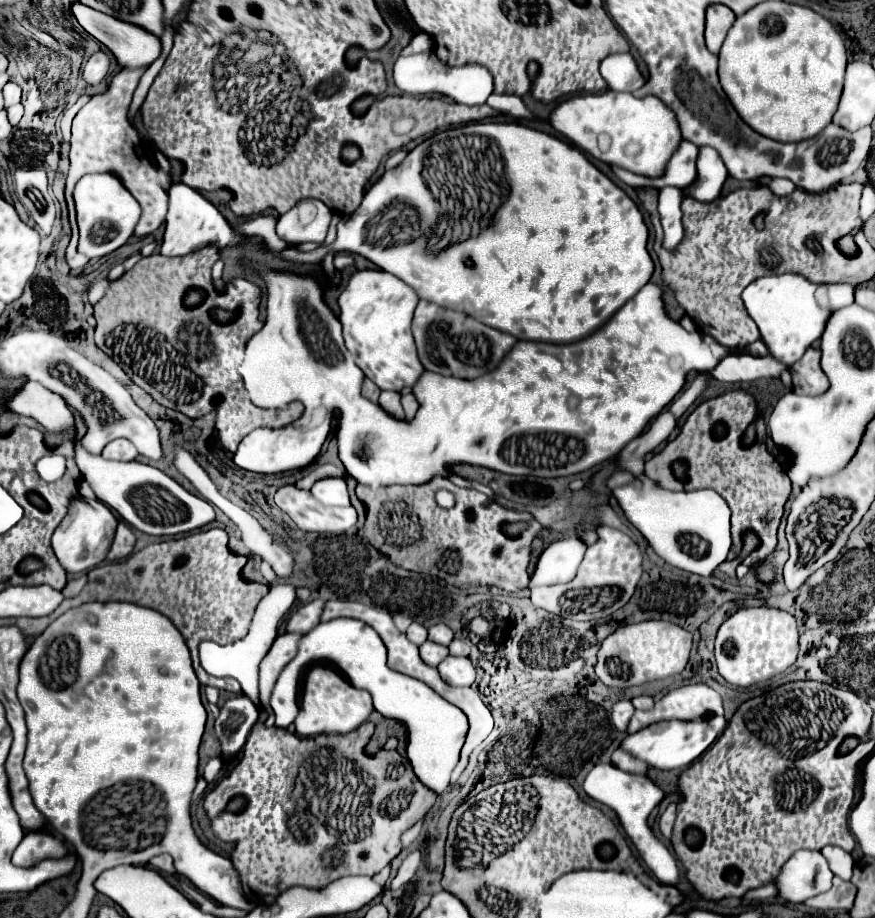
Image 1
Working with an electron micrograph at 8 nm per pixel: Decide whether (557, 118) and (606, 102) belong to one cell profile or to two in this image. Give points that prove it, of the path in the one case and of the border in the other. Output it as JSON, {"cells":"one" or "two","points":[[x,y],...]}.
{"cells":"one","points":[[585,120]]}

